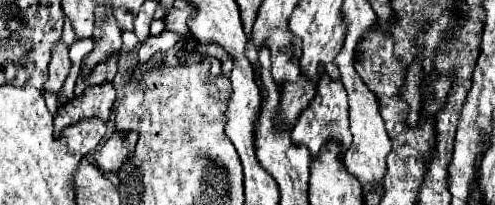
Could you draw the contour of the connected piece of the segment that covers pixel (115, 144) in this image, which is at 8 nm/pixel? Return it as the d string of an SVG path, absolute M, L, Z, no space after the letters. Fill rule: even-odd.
M114 133L98 151L96 155L96 163L100 167L100 171L110 173L110 171L118 171L122 169L122 165L126 161L132 159L132 151L136 147L138 141L138 133Z

